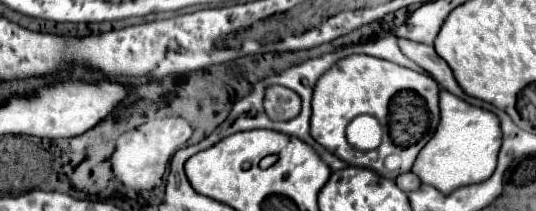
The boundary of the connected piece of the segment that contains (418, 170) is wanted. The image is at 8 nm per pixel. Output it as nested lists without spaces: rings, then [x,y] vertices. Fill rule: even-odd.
[[[441,90],[439,106],[441,122],[437,132],[419,152],[411,170],[421,178],[423,184],[435,186],[443,194],[451,194],[461,186],[479,184],[493,174],[501,148],[501,126],[493,112],[475,108],[447,90]]]

